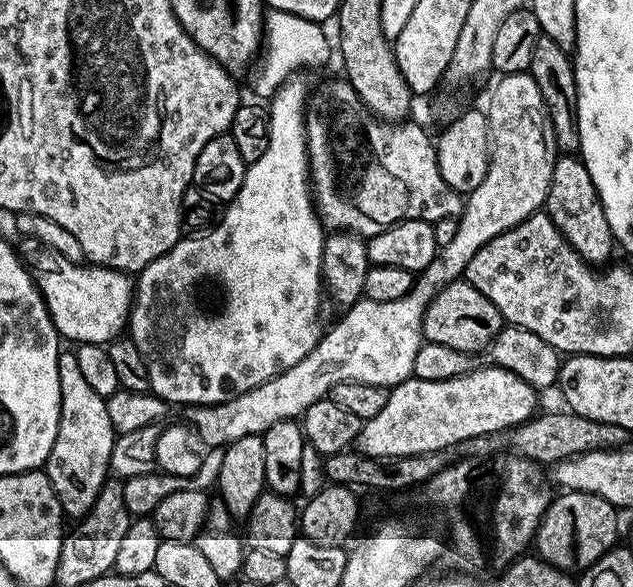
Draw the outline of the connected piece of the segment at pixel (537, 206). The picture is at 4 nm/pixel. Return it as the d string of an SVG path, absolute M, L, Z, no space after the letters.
M520 71L514 75L501 75L498 83L494 85L493 92L489 95L489 104L483 107L487 129L489 130L489 164L483 181L479 181L479 189L468 192L465 207L461 210L457 220L455 238L446 247L440 248L436 257L416 276L412 289L399 301L371 301L362 297L358 303L344 312L345 315L333 328L326 330L315 349L303 357L291 369L281 371L274 379L260 383L255 389L245 391L227 402L219 404L192 404L182 408L182 420L192 427L198 440L209 449L221 449L240 437L252 435L264 436L271 425L284 419L297 419L304 415L311 404L326 398L330 389L343 381L352 383L366 383L380 387L398 387L403 381L413 378L415 369L415 353L419 353L423 342L423 317L425 310L448 283L456 283L462 278L475 253L487 245L495 237L519 225L524 219L538 214L545 206L545 198L551 189L551 173L554 160L549 159L547 136L550 134L549 114L547 105L543 101L543 93L539 93L539 85L528 73Z

